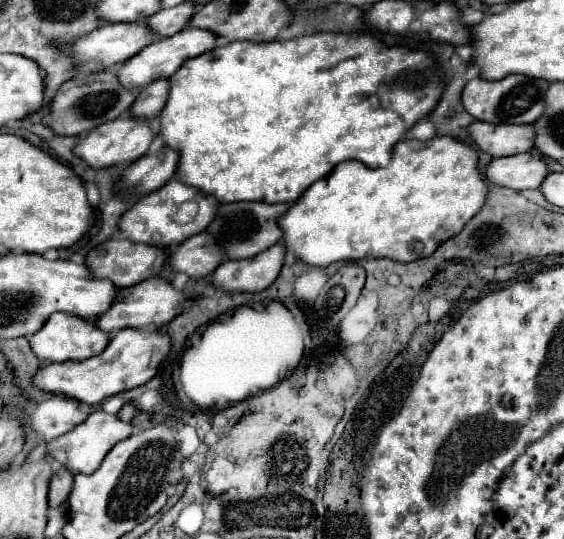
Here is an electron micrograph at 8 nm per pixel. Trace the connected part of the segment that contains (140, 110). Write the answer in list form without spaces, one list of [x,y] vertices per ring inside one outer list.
[[[160,79],[154,81],[152,85],[140,89],[134,105],[132,105],[132,115],[134,117],[144,117],[144,119],[154,119],[162,113],[166,101],[170,95],[170,81],[168,79]]]

